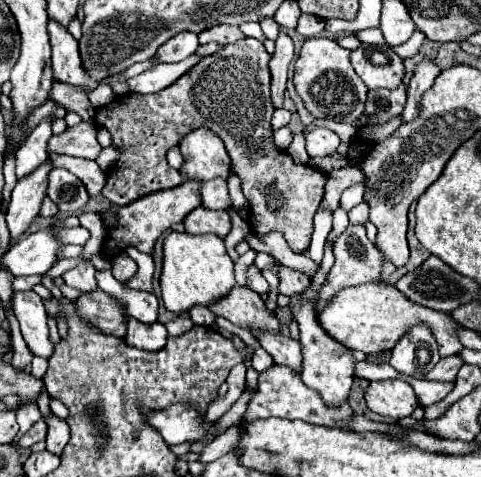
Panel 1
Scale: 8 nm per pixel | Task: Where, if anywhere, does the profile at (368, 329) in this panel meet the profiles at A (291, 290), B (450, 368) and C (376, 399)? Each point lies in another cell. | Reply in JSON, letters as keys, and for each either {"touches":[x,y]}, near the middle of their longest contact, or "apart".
{"A":"apart","B":{"touches":[449,355]},"C":"apart"}

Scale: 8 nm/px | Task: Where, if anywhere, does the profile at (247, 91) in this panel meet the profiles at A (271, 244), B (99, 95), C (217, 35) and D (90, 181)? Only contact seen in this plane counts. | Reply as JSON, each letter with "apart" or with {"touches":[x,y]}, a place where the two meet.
{"A":{"touches":[283,237]},"B":{"touches":[107,104]},"C":{"touches":[234,41]},"D":{"touches":[105,182]}}

